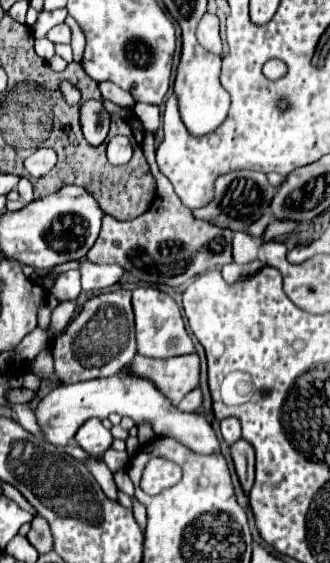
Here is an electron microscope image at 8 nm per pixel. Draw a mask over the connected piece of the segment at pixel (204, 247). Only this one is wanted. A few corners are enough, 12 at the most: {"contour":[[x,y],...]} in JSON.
{"contour":[[160,173],[130,223],[102,217],[88,261],[126,261],[140,281],[180,287],[232,263],[232,231],[196,219]]}

